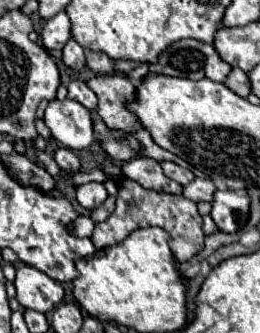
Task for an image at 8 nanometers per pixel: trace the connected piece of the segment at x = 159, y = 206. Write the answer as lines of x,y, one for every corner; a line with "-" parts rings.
124,178
118,184
118,196
116,196
116,210
110,214
108,220
98,222
94,226
92,232
92,244
96,250
104,250
108,246
114,246
118,242
122,242
130,232
138,230
138,228
146,228
146,226
158,226
164,228
170,236
168,244
172,250
172,256
176,258
176,262
186,262
190,260
194,254
198,254
204,248
204,232
202,232
202,218
196,210
196,202
190,202
184,196
174,196
174,194
166,194
166,192
152,192
142,188
138,182

